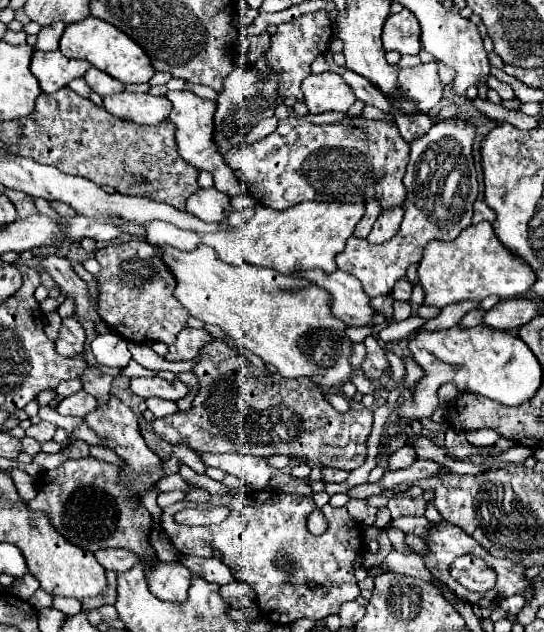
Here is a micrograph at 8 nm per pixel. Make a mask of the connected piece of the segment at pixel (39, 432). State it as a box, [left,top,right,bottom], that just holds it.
[25,421,55,443]

